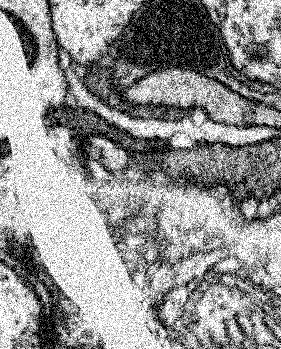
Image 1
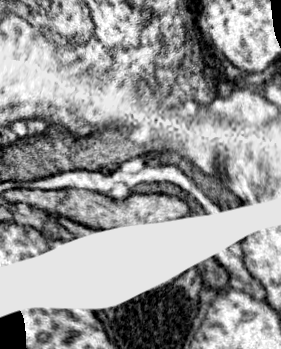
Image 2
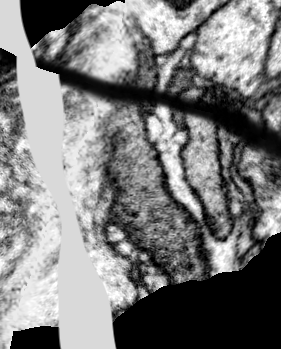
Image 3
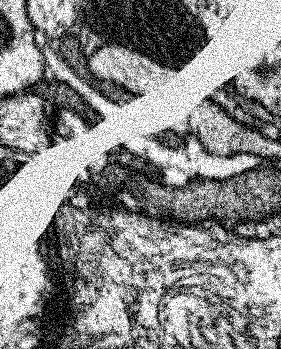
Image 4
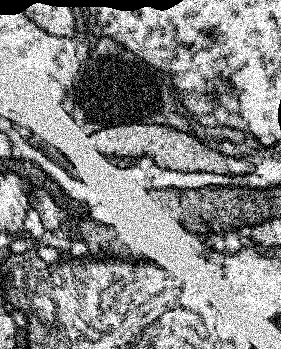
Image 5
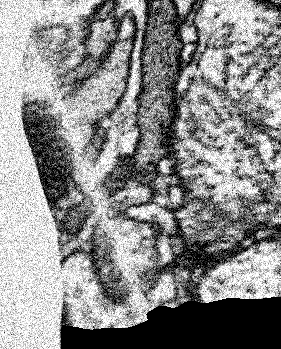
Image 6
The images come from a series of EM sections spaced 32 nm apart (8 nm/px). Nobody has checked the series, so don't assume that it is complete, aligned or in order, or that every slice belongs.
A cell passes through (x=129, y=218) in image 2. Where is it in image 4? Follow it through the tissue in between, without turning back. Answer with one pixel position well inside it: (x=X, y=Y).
(x=217, y=132)

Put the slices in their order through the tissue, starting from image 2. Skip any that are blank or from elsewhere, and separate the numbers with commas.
2, 4, 1, 3, 5, 6

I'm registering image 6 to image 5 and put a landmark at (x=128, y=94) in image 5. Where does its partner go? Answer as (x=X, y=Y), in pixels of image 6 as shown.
(x=41, y=148)

